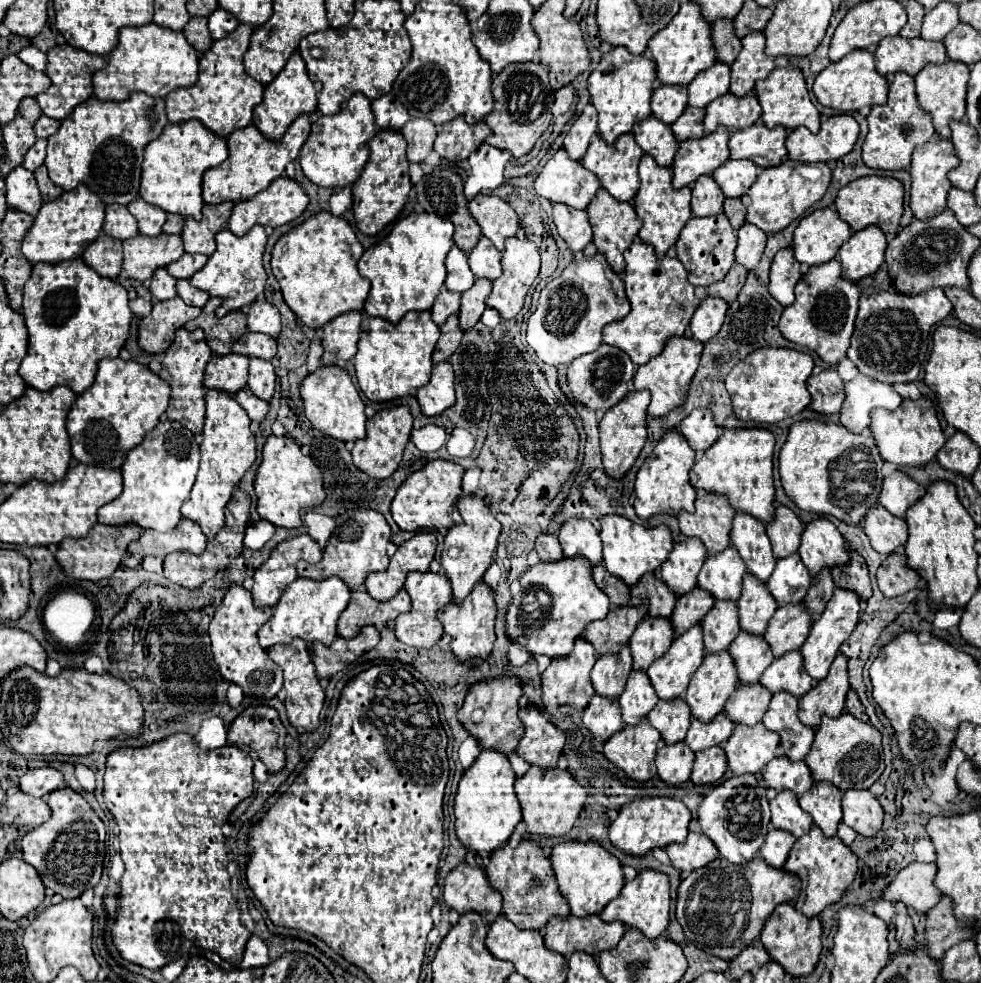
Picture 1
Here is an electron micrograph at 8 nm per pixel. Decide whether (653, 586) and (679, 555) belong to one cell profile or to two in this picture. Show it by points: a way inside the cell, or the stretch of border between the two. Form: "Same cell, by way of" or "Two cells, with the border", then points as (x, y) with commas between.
Two cells, with the border (658, 573), (660, 578), (669, 586), (669, 589), (678, 596)

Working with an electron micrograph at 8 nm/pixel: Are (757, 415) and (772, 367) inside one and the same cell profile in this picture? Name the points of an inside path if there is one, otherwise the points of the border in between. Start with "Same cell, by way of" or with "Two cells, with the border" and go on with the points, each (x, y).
Same cell, by way of (756, 409)

